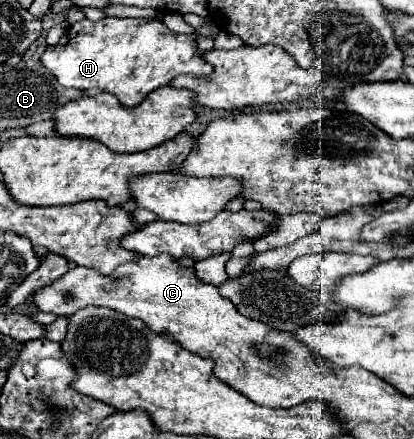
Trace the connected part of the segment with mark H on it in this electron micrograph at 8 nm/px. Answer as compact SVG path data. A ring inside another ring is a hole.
M103 17L99 21L83 19L73 23L57 45L49 45L41 57L41 63L57 77L63 87L75 89L101 89L117 95L117 99L125 107L139 105L151 91L169 85L179 75L195 75L209 77L213 67L199 55L197 37L195 35L179 35L167 29L159 19L131 19L131 17Z

